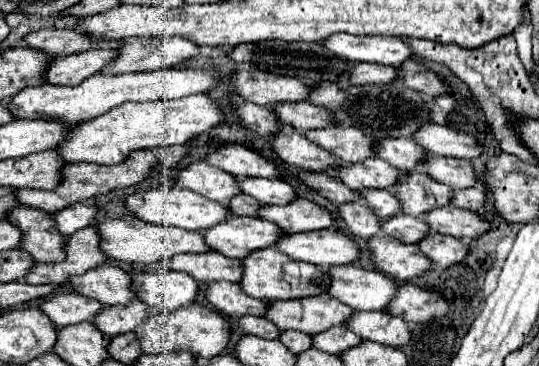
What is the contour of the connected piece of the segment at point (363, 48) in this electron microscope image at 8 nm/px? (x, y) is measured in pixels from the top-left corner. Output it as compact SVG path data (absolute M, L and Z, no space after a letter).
M334 34L320 42L336 58L348 62L376 62L400 66L412 56L410 48L396 36L352 36Z

